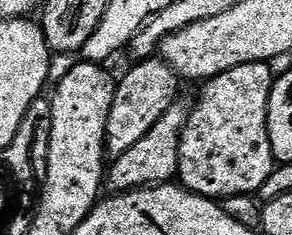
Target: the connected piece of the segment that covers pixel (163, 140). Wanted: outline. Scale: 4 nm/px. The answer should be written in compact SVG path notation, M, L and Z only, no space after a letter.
M183 101L175 102L165 113L165 117L161 117L161 121L157 121L157 125L153 125L153 129L149 129L149 133L145 133L141 141L137 141L137 145L114 156L112 163L115 164L112 167L110 164L105 171L106 190L109 189L108 192L111 193L138 191L140 187L172 182L179 174L179 146L188 114L188 104L183 104Z

